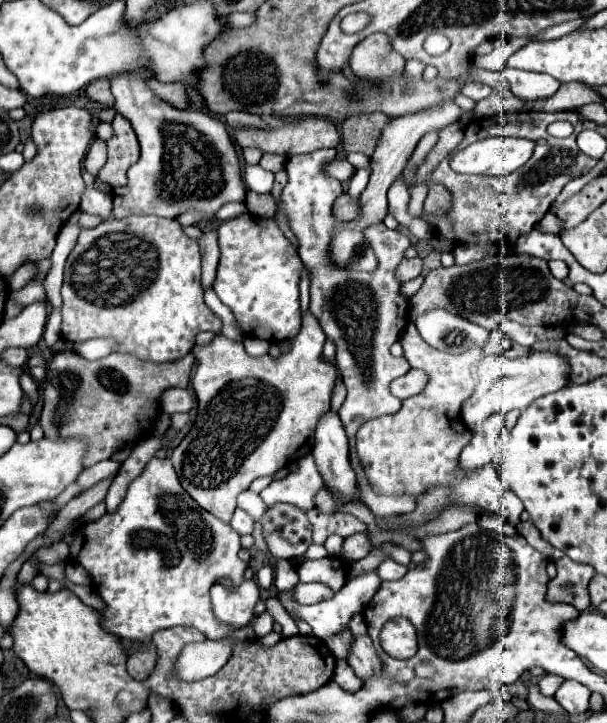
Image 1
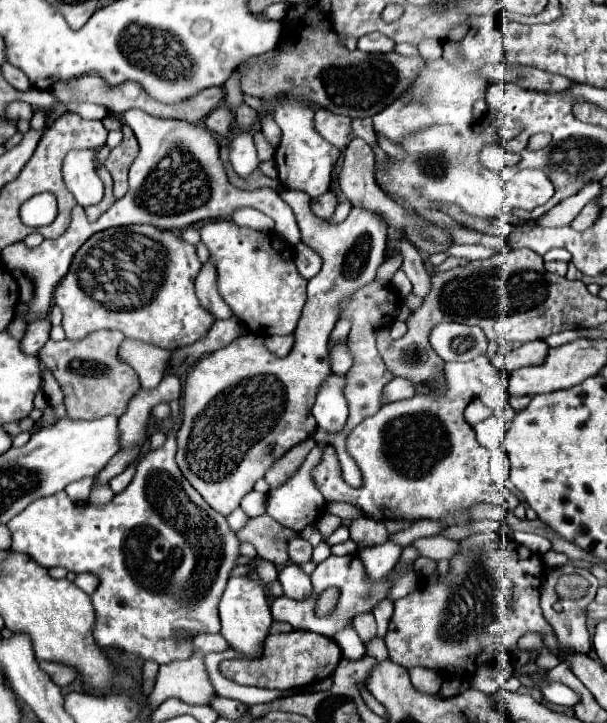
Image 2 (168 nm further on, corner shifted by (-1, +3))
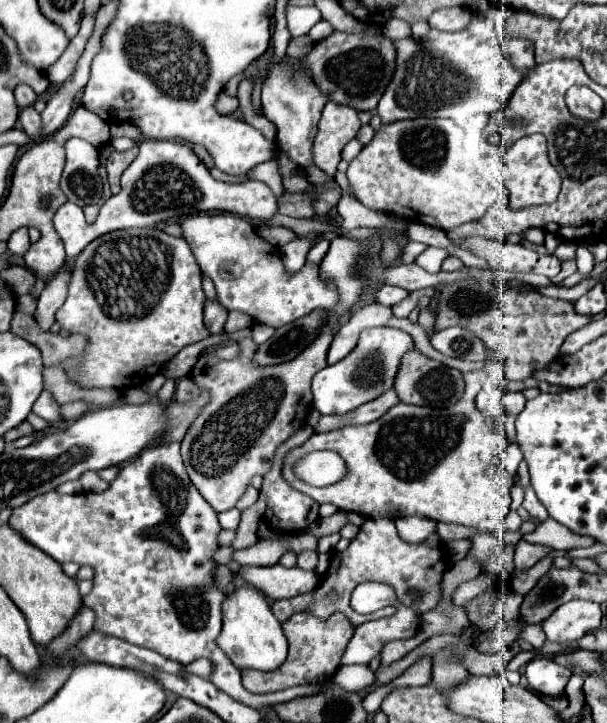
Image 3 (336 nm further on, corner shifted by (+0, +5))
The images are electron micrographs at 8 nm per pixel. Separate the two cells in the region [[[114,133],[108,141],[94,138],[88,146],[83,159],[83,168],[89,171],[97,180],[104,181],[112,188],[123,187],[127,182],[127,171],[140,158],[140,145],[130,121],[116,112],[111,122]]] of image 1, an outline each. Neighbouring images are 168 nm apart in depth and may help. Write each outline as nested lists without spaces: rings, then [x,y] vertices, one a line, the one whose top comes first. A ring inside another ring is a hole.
[[[116,112],[111,122],[114,133],[107,144],[107,161],[97,173],[97,180],[112,188],[123,187],[127,182],[127,171],[140,158],[140,145],[130,121]]]
[[[94,138],[88,146],[87,153],[83,159],[83,168],[89,171],[95,178],[102,166],[107,161],[107,144],[102,139]]]

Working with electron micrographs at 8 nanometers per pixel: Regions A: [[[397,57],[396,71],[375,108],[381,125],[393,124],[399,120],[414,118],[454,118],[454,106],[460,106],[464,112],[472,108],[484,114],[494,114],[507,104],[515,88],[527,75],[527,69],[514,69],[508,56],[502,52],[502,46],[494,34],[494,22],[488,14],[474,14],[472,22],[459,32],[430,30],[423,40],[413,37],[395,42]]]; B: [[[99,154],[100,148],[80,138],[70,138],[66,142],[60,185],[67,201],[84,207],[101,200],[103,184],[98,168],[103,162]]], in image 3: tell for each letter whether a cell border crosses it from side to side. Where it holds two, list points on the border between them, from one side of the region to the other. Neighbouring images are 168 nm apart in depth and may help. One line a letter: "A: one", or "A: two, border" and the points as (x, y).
A: one
B: one

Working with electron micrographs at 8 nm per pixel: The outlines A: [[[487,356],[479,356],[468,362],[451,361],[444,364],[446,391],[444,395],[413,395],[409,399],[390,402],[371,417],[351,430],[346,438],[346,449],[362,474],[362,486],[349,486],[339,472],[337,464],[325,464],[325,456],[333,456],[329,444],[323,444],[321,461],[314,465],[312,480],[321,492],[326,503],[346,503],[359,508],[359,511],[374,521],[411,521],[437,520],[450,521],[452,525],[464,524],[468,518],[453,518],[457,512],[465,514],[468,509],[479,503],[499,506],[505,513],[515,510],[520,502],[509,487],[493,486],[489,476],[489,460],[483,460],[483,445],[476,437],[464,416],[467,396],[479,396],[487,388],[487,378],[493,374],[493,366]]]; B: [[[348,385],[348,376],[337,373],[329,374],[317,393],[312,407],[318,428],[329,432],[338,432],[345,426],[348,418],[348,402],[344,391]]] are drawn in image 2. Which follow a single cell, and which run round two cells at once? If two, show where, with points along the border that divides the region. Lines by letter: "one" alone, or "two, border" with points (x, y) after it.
A: one
B: one

